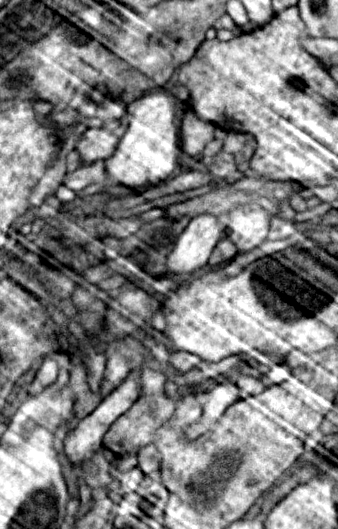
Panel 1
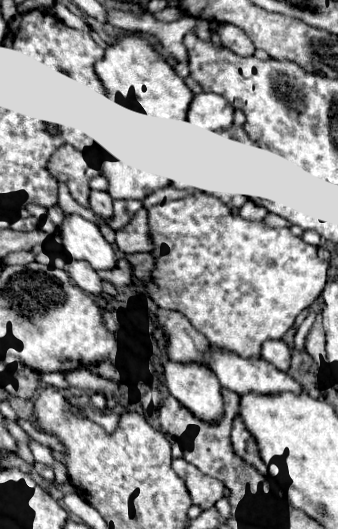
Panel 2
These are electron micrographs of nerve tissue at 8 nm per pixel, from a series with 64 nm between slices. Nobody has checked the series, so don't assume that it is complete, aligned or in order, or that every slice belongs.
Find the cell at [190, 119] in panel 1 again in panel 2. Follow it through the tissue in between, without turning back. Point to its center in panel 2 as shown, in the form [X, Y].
[101, 204]

